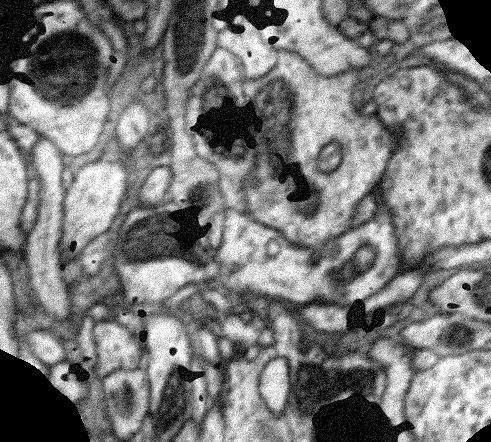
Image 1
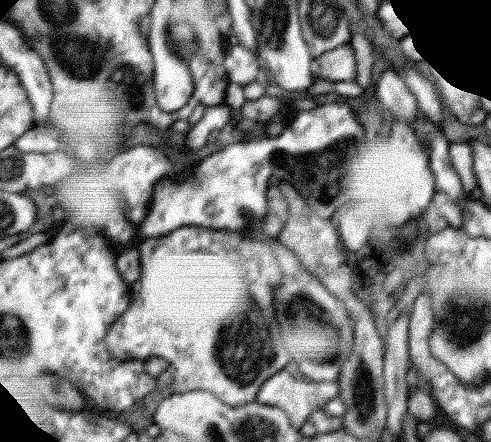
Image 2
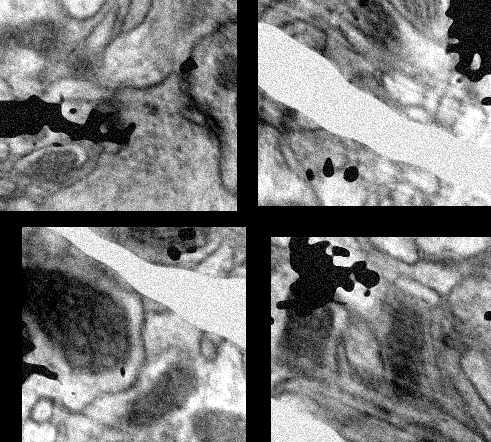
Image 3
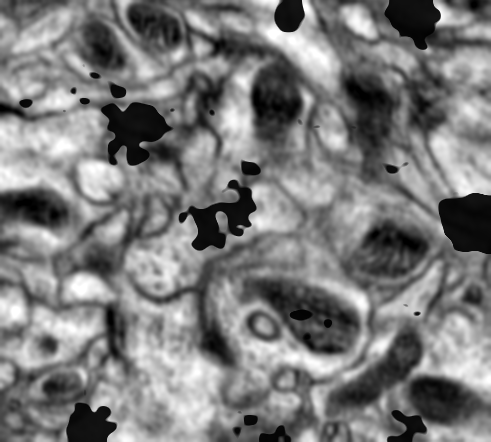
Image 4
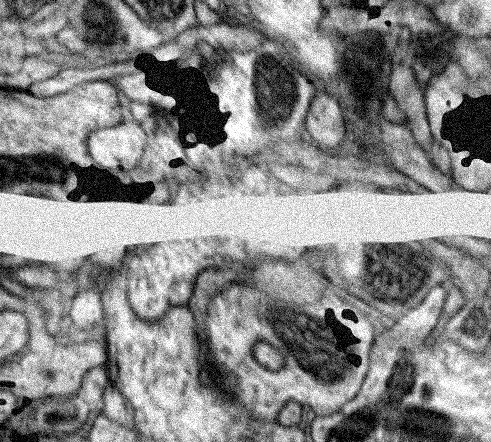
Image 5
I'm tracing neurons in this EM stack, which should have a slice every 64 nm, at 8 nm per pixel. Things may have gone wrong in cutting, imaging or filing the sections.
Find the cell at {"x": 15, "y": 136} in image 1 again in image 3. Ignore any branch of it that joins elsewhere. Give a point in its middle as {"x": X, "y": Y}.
{"x": 435, "y": 275}

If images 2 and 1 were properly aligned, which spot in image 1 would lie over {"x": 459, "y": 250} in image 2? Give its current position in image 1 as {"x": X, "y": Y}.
{"x": 61, "y": 128}

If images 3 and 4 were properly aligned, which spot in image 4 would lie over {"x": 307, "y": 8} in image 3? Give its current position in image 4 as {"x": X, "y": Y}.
{"x": 30, "y": 42}

